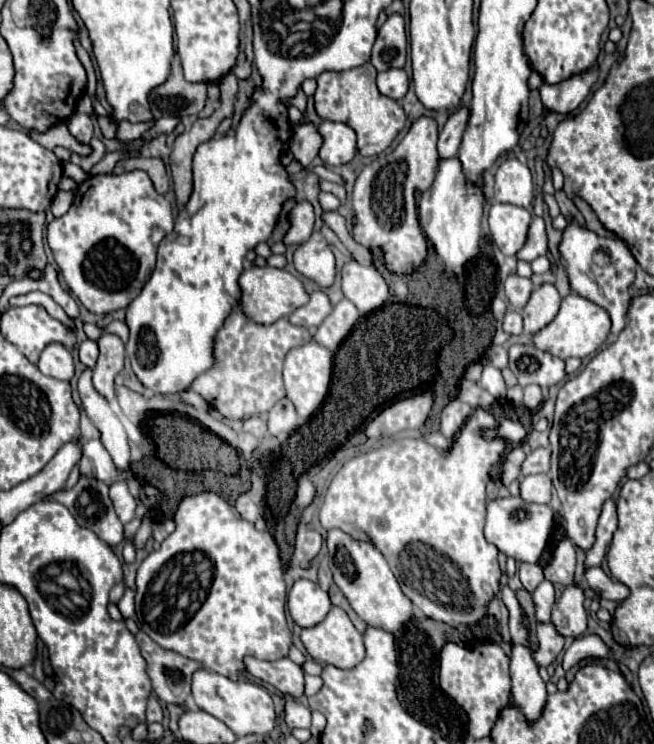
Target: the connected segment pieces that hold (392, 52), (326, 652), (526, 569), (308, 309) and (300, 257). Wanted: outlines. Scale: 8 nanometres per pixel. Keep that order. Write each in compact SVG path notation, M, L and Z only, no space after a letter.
M391 15L377 33L377 41L371 53L371 63L377 71L403 69L405 53L407 53L407 35L403 17Z
M333 607L319 625L303 629L301 631L301 641L307 649L307 653L321 665L333 665L337 669L353 669L365 657L363 635L353 627L347 613L339 607Z
M521 563L519 577L521 577L523 587L525 587L529 593L531 593L531 591L535 591L535 587L545 579L545 577L543 577L541 567L539 567L539 565L531 565L531 563Z
M315 291L309 295L309 301L295 309L287 319L293 325L301 327L317 327L331 313L331 303L323 291Z
M313 233L309 241L295 251L295 269L319 287L331 287L335 281L335 257L321 233Z

